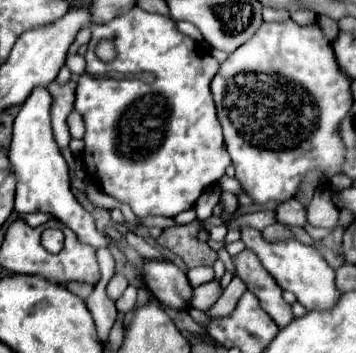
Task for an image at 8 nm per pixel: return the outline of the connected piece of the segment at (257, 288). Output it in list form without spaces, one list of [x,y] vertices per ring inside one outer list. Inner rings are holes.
[[[244,249],[242,253],[232,257],[232,263],[236,267],[236,277],[242,277],[248,291],[252,291],[258,299],[262,309],[276,321],[276,325],[282,329],[294,321],[292,307],[282,299],[282,289],[274,281],[274,277],[262,267],[260,259],[252,249]]]

